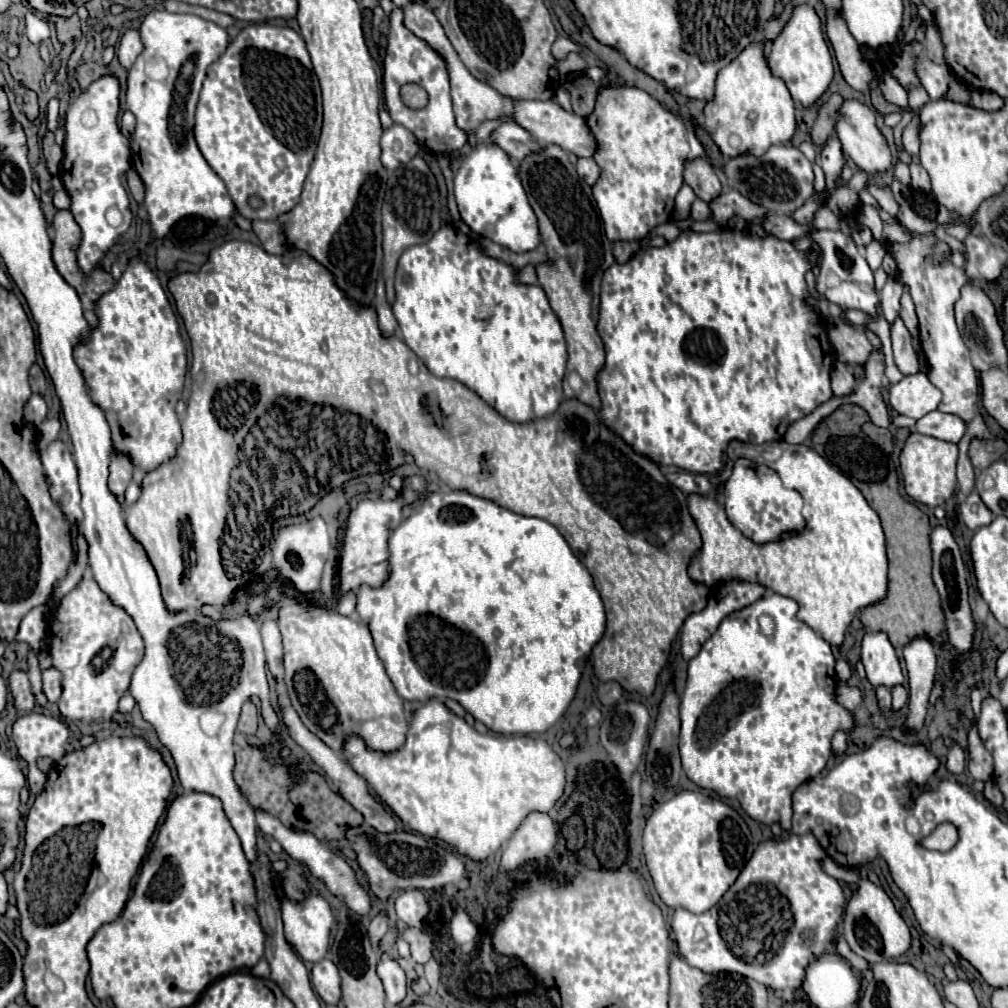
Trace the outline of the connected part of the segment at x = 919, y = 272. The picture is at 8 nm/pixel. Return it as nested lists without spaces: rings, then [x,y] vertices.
[[[912,233],[910,243],[890,245],[890,253],[898,261],[900,281],[910,287],[910,295],[916,305],[918,323],[920,323],[920,341],[928,361],[928,379],[942,391],[940,411],[958,415],[962,421],[970,423],[976,413],[978,401],[978,373],[970,361],[968,347],[964,345],[956,321],[954,321],[954,303],[960,295],[960,287],[968,281],[966,273],[954,267],[948,261],[950,247],[932,237],[932,235],[916,235]]]

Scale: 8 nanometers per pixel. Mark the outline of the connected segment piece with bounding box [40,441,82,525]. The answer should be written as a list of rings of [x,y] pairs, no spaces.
[[[54,441],[40,455],[44,465],[44,477],[50,487],[52,499],[62,507],[66,521],[80,525],[82,509],[80,509],[80,487],[78,473],[72,461],[72,453],[66,449],[62,441]]]

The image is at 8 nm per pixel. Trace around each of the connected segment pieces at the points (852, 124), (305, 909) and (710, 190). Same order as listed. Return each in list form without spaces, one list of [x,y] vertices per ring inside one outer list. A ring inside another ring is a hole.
[[[844,101],[840,113],[836,115],[836,135],[844,147],[844,153],[856,163],[856,167],[864,173],[886,173],[892,165],[892,153],[888,151],[888,143],[876,127],[876,115],[870,107],[860,101]]]
[[[282,895],[281,915],[284,924],[284,937],[290,943],[290,947],[300,955],[302,961],[320,961],[326,957],[330,933],[334,925],[334,917],[330,911],[330,905],[320,895],[310,895],[310,899],[304,901],[292,901],[286,895]]]
[[[704,159],[686,161],[684,181],[706,203],[710,203],[712,199],[716,199],[722,193],[722,185],[720,185],[720,177],[716,175],[716,169]]]

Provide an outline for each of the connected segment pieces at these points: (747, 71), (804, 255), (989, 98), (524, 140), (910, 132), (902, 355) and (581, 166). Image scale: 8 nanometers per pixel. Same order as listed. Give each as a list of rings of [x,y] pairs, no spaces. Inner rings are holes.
[[[748,45],[732,63],[720,69],[714,99],[704,107],[704,127],[726,159],[740,155],[764,155],[772,145],[788,143],[796,131],[794,101],[780,77],[774,77],[764,57],[764,45]],[[750,113],[756,113],[754,123]]]
[[[718,229],[710,233],[692,233],[684,231],[678,239],[666,243],[664,247],[648,247],[642,257],[634,255],[626,263],[616,263],[606,269],[602,279],[600,293],[600,313],[598,313],[598,335],[604,343],[606,361],[596,375],[598,395],[600,395],[600,417],[606,427],[620,435],[638,455],[652,459],[656,465],[676,465],[688,471],[716,473],[722,467],[722,453],[732,439],[744,443],[760,445],[766,441],[782,439],[786,429],[812,413],[816,405],[822,405],[832,397],[830,389],[830,371],[834,365],[834,355],[830,341],[826,337],[824,321],[808,307],[804,301],[808,297],[804,273],[816,263],[816,249],[796,251],[790,241],[782,241],[774,235],[770,237],[752,237],[738,229]]]
[[[972,91],[972,105],[978,109],[996,111],[996,109],[1002,109],[1004,101],[1000,95],[996,95],[992,91]]]
[[[502,123],[500,127],[496,127],[490,133],[490,141],[494,145],[498,145],[500,149],[504,149],[504,153],[512,159],[512,161],[522,161],[528,153],[532,153],[532,149],[536,149],[536,141],[530,137],[530,133],[526,129],[520,129],[514,123]]]
[[[918,117],[912,119],[910,125],[906,125],[904,133],[902,133],[902,145],[904,145],[904,151],[908,151],[912,157],[918,155],[918,149],[920,149],[920,141],[918,141],[918,131],[920,131],[920,125],[918,125]]]
[[[900,317],[890,325],[890,335],[892,335],[892,349],[894,349],[894,363],[904,375],[918,373],[918,357],[912,349],[910,343],[910,333]]]
[[[580,157],[580,159],[578,159],[576,171],[580,173],[580,177],[582,177],[588,185],[594,185],[594,183],[596,183],[596,177],[600,175],[600,167],[594,163],[594,159],[588,159],[588,157]]]

